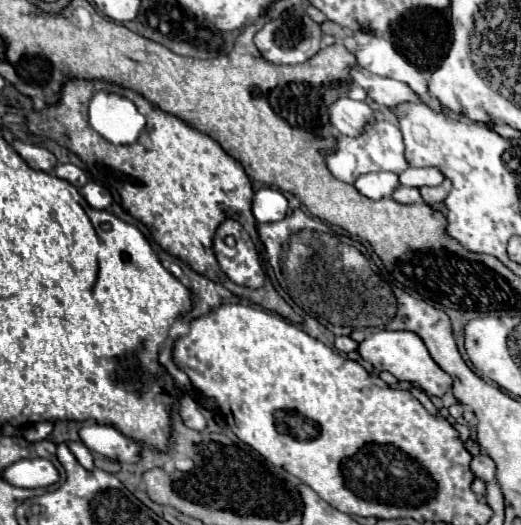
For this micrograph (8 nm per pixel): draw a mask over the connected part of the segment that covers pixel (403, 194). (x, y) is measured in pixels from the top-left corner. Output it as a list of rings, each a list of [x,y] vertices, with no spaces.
[[[400,185],[394,193],[392,193],[392,199],[402,203],[402,205],[410,205],[410,203],[418,203],[422,201],[422,195],[416,187],[406,187],[406,185]]]

